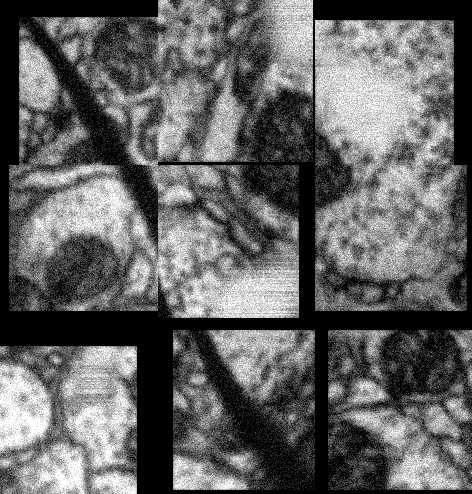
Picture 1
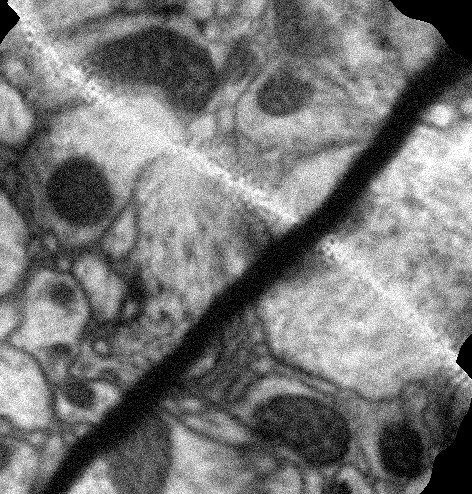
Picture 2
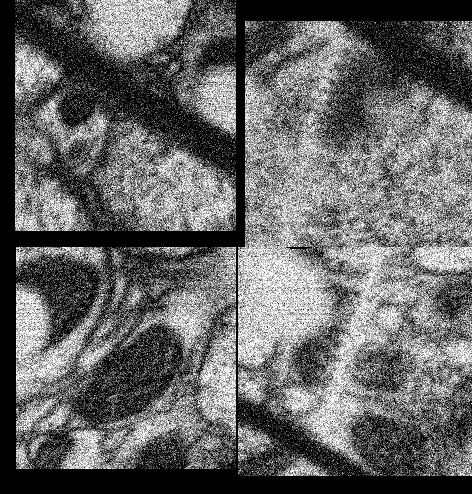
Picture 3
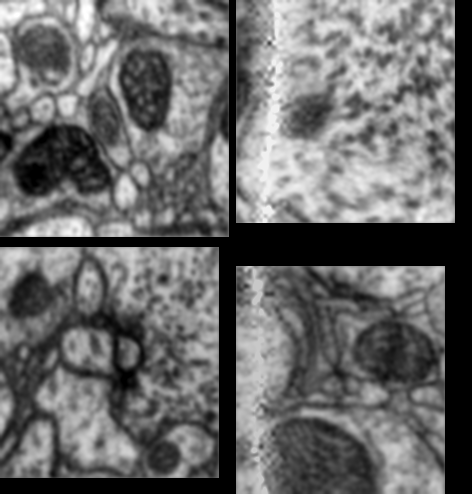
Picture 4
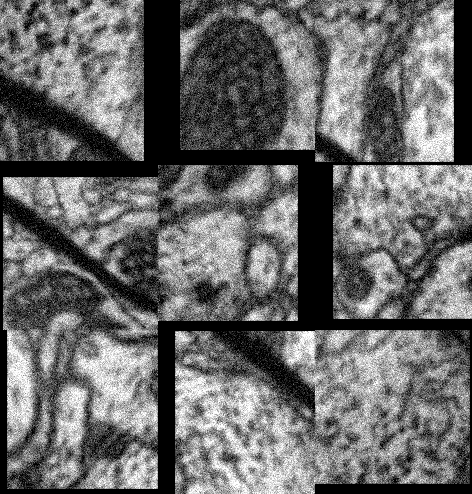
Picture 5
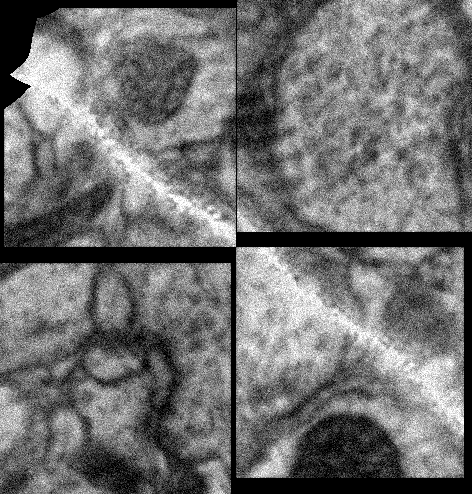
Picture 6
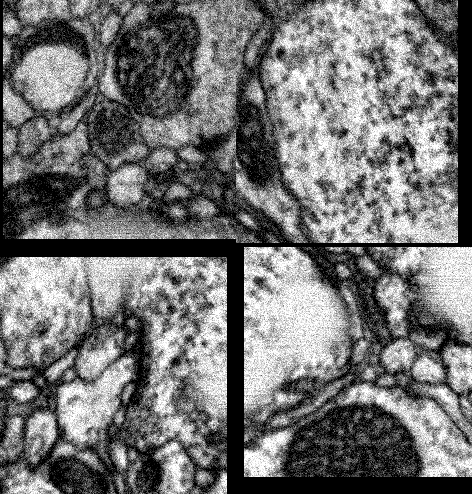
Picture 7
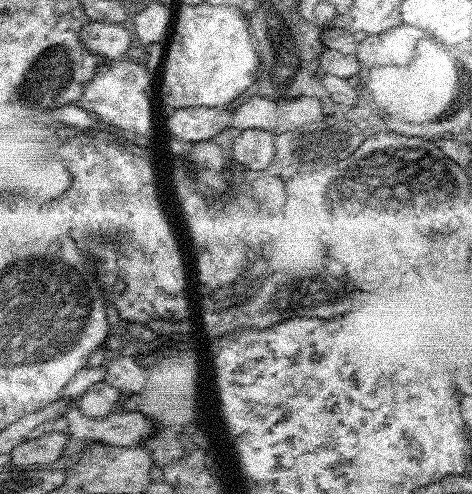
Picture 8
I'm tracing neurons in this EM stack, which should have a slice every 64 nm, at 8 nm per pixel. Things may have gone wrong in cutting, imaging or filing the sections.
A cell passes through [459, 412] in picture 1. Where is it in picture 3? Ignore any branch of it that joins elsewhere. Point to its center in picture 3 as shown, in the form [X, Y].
[54, 420]

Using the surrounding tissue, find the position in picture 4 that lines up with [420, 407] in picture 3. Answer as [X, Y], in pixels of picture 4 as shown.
[114, 67]

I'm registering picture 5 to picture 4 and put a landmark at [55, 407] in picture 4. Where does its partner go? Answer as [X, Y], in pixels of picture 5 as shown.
[91, 377]

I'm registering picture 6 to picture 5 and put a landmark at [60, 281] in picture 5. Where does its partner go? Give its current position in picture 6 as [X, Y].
[83, 151]

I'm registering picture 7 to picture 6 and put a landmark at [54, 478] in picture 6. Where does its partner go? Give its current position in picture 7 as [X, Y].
[29, 488]

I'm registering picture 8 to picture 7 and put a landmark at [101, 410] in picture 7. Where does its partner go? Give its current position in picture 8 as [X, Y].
[116, 108]

